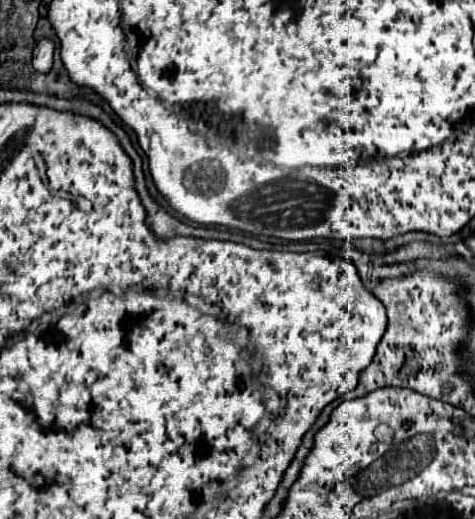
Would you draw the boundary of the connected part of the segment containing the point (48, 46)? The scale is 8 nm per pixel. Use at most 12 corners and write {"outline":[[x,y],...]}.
{"outline":[[54,41],[36,43],[32,65],[48,73],[54,59]]}

